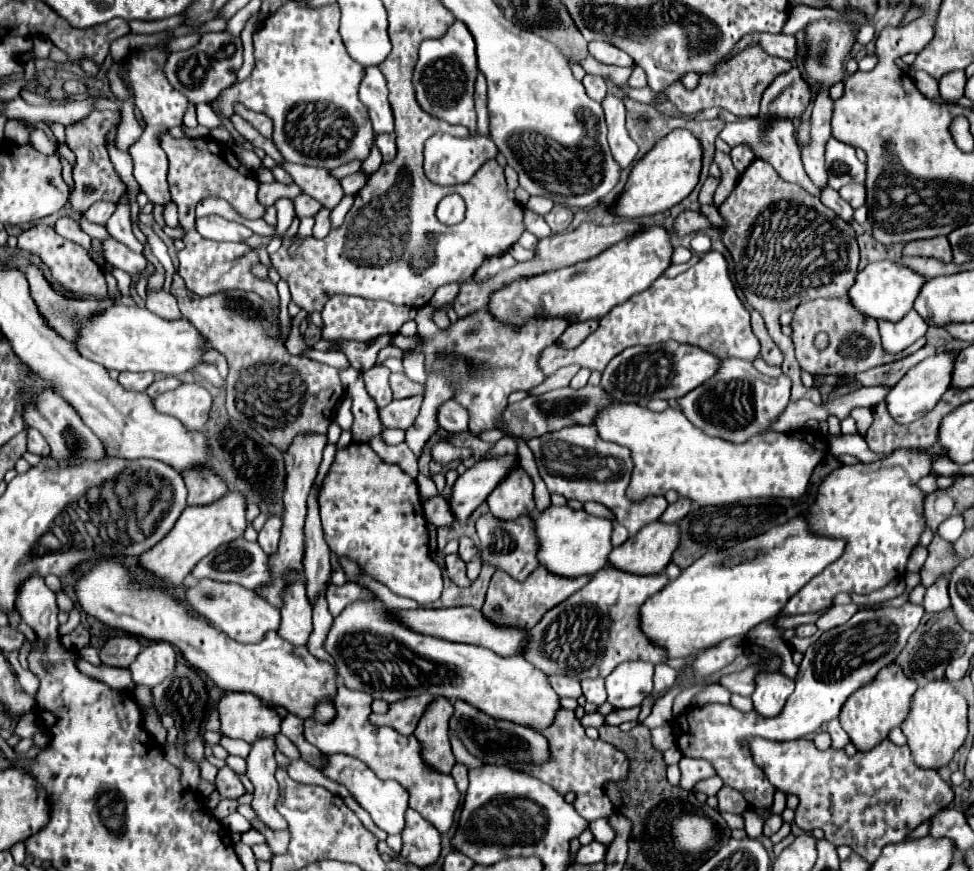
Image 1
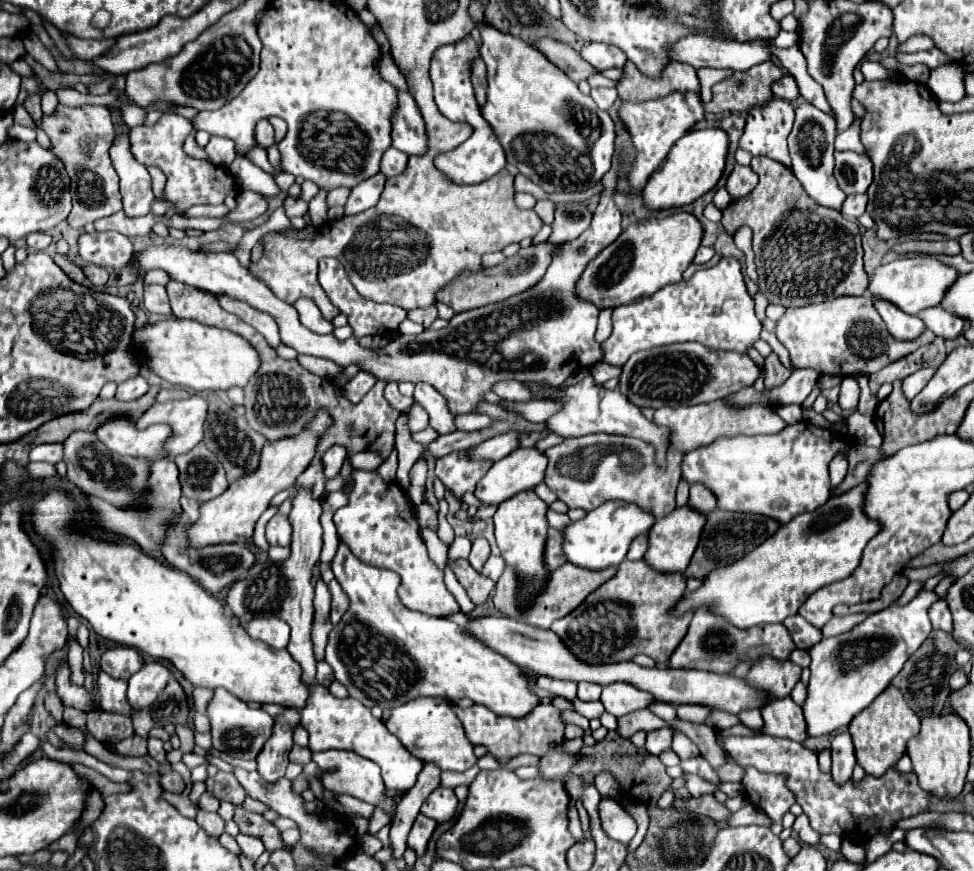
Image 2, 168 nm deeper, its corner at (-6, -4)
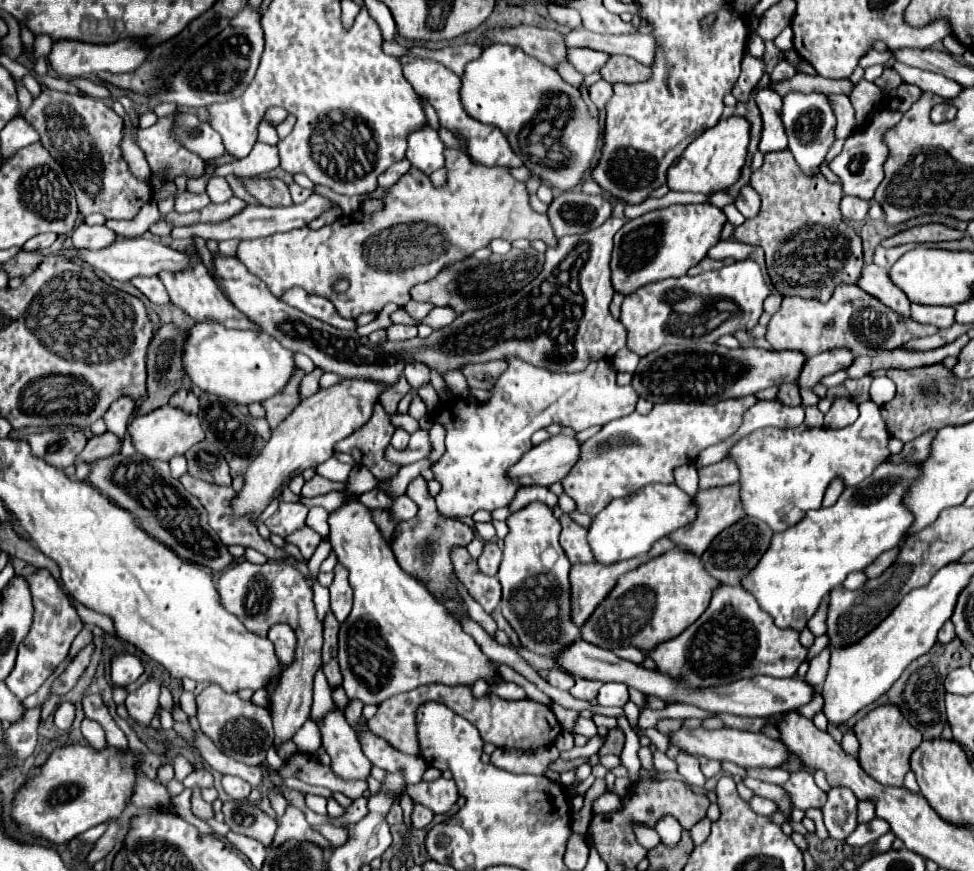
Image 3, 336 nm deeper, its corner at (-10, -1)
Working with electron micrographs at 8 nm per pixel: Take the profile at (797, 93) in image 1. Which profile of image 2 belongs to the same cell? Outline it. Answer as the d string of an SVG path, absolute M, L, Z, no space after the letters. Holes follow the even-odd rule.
M785 74L781 80L777 80L777 82L771 86L771 90L773 90L773 96L775 96L775 98L787 100L787 102L793 102L793 100L799 98L799 86L797 86L795 78L789 76L789 74Z

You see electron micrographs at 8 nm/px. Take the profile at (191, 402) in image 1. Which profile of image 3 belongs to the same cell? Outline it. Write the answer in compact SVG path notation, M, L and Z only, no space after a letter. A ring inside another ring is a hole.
M169 405L159 407L147 415L135 417L129 423L127 431L129 431L131 443L139 455L143 455L147 459L159 459L159 461L169 461L175 455L185 455L193 445L197 445L199 441L205 439L205 433L201 429L197 415L187 415L181 409L173 409Z

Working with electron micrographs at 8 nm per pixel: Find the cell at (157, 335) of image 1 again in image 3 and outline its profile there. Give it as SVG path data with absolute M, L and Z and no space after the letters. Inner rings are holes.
M195 323L189 329L183 363L187 375L201 391L227 397L239 405L261 403L281 393L297 371L293 353L271 335L249 329L227 329L215 323Z

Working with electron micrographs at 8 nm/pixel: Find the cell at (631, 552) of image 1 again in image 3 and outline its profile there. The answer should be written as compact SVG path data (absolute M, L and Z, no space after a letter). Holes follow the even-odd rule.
M733 483L733 485L723 485L723 487L711 487L711 489L701 489L695 497L695 501L699 501L699 517L695 523L687 525L685 529L677 529L675 533L671 533L671 539L681 547L681 549L691 549L691 553L699 553L703 555L705 549L711 545L711 541L727 527L731 527L733 523L741 521L745 517L743 505L741 505L741 485Z

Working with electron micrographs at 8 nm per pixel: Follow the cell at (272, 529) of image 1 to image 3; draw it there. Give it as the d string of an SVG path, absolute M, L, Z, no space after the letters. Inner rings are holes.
M281 501L277 513L273 513L265 525L269 527L271 533L277 533L281 537L291 535L297 529L305 527L305 517L307 517L307 507L301 503L285 503Z

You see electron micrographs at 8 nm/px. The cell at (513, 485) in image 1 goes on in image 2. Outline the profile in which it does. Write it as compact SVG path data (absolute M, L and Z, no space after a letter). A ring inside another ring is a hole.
M519 492L513 498L505 500L497 506L497 512L493 516L495 520L495 538L497 546L501 550L501 556L507 564L511 564L523 580L533 578L533 584L543 584L543 576L547 576L547 568L543 566L543 544L547 536L547 504L533 492Z

